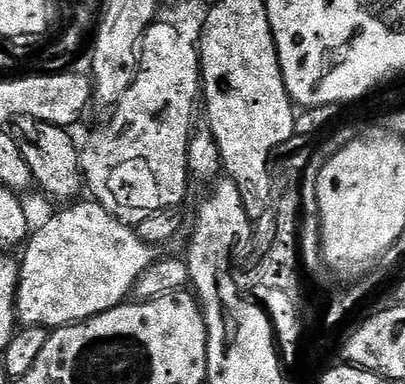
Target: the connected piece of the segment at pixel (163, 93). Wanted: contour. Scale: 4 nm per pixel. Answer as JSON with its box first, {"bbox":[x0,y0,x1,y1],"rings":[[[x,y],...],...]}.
{"bbox":[80,20,202,228],"rings":[[[157,20],[149,26],[148,31],[140,39],[140,49],[138,51],[138,65],[136,68],[136,79],[130,84],[130,88],[126,88],[126,92],[111,107],[108,123],[89,140],[83,144],[80,153],[80,166],[83,174],[83,181],[86,183],[87,193],[92,194],[91,197],[100,203],[102,208],[106,208],[106,212],[110,212],[120,222],[126,222],[129,226],[135,228],[139,222],[146,220],[146,216],[150,216],[159,210],[171,210],[179,207],[179,202],[188,194],[188,182],[190,183],[190,175],[188,172],[188,145],[192,139],[194,129],[194,121],[192,122],[192,113],[195,112],[196,106],[198,110],[198,99],[202,94],[202,71],[200,68],[200,52],[195,41],[192,42],[179,30],[176,26],[171,26],[168,22]]]}

